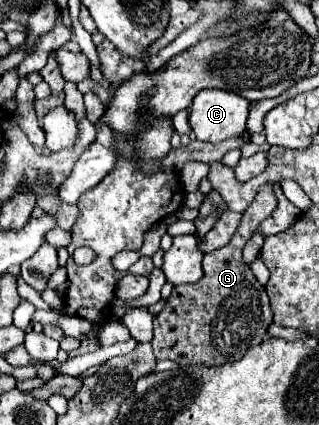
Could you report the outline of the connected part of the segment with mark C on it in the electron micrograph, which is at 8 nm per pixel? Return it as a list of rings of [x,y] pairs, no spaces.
[[[201,90],[193,98],[189,124],[203,142],[221,142],[245,130],[249,102],[235,92]]]

